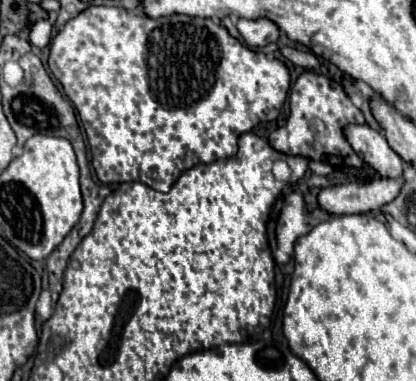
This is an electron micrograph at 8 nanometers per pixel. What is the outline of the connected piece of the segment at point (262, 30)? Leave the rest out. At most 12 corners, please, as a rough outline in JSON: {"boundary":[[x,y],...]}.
{"boundary":[[266,18],[238,20],[236,28],[250,48],[276,42],[278,26]]}

